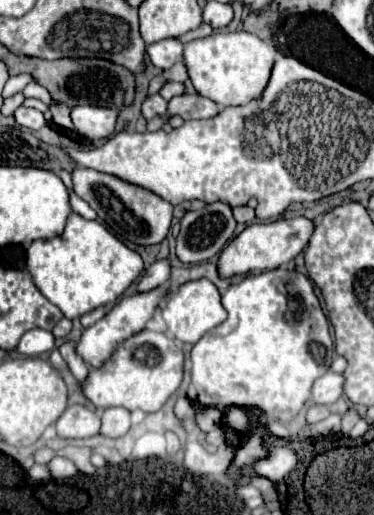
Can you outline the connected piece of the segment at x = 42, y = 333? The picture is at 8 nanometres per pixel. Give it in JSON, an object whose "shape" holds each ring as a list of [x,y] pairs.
{"shape":[[[34,328],[34,330],[28,330],[22,336],[16,352],[18,354],[26,354],[26,356],[38,356],[38,354],[50,352],[52,348],[54,348],[54,336],[52,336],[52,332]]]}

